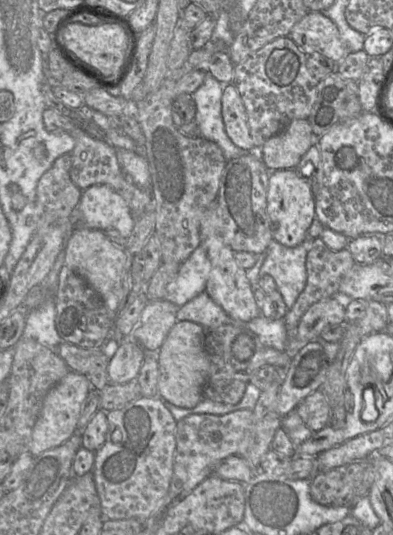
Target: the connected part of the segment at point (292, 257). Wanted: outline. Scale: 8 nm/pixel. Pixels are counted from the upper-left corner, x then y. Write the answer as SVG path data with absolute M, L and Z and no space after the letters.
M307 238L295 247L287 247L272 240L259 277L269 274L276 282L286 307L290 309L307 282L306 258L314 239Z

